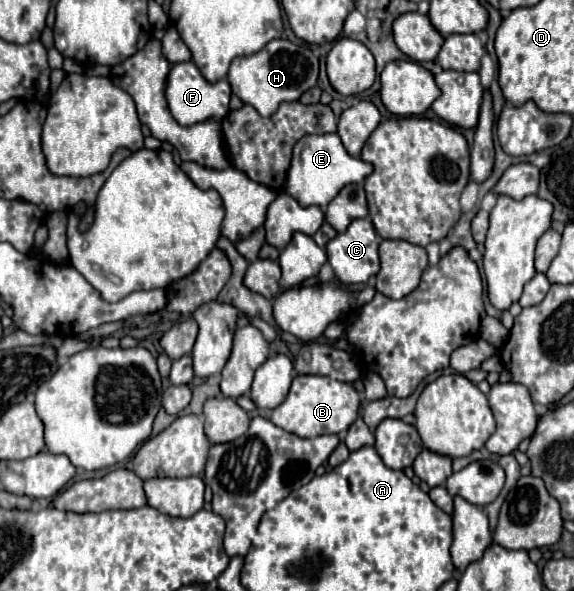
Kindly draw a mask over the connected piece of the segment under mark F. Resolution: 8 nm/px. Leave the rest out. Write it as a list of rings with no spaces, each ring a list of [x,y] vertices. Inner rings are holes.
[[[194,61],[176,63],[170,67],[168,81],[166,81],[166,101],[170,113],[180,125],[194,125],[206,119],[224,119],[228,115],[228,101],[230,101],[230,83],[220,79],[218,83],[208,83]]]

